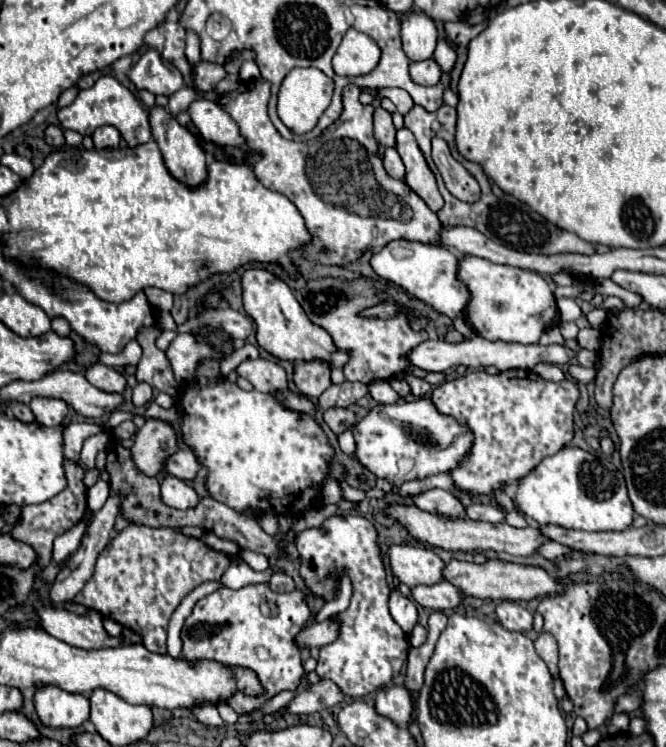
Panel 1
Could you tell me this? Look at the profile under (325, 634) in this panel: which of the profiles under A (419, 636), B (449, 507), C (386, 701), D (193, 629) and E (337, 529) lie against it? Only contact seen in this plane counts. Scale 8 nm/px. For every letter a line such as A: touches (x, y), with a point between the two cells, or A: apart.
A: apart
B: apart
C: apart
D: touches (297, 635)
E: touches (338, 633)

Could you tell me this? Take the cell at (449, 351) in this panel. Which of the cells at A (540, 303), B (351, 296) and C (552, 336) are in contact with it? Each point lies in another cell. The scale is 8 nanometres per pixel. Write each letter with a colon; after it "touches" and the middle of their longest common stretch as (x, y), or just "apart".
A: touches (506, 341)
B: touches (411, 349)
C: touches (552, 344)

